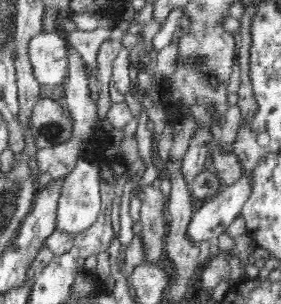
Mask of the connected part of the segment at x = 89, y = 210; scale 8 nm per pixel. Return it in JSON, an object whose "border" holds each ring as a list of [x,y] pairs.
{"border":[[[79,156],[75,168],[64,178],[61,196],[57,200],[56,230],[62,230],[75,236],[80,232],[86,231],[102,217],[103,206],[99,186],[101,183],[99,166],[97,162],[89,161],[83,156]]]}

